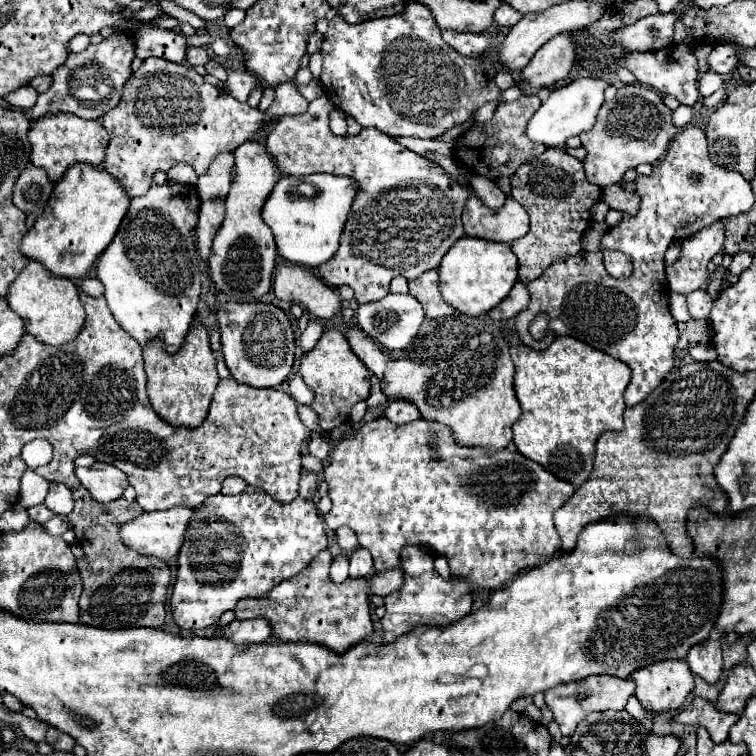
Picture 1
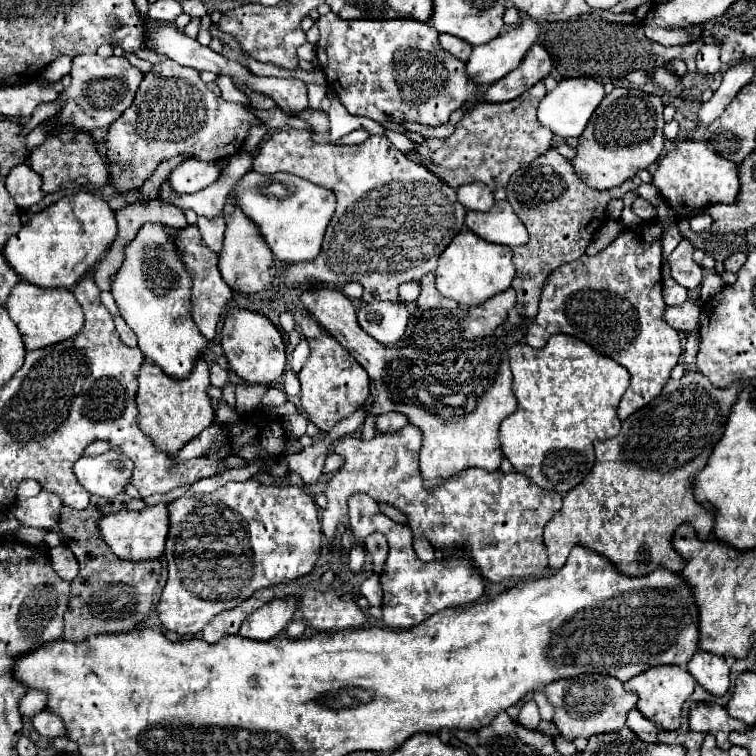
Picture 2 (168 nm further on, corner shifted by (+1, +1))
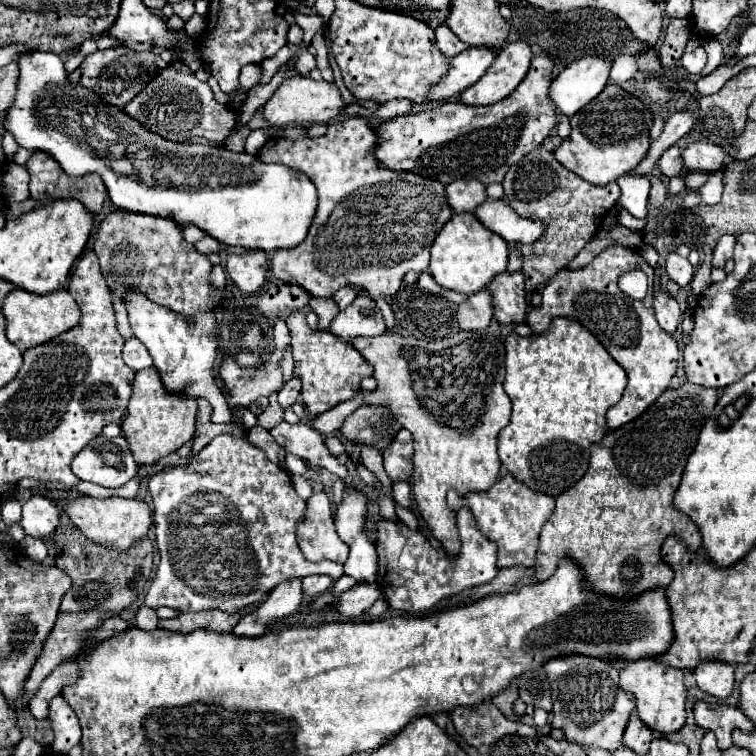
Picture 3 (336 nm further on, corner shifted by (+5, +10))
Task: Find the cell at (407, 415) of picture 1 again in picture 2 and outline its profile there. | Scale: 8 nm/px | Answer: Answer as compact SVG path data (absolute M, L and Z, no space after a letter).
M384 413L376 419L376 433L394 433L408 425L408 419L398 413Z

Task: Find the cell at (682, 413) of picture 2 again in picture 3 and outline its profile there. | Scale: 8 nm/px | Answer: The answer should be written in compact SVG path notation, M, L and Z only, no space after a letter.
M684 382L680 388L668 388L666 392L662 392L658 400L634 422L626 422L624 426L610 430L602 438L602 442L596 442L590 448L592 458L586 474L556 498L556 510L542 526L540 548L536 552L534 566L538 580L550 578L558 566L558 560L570 556L586 572L592 590L596 588L598 592L608 592L626 600L654 586L666 588L674 578L674 570L660 556L660 546L666 536L680 536L690 550L698 550L702 546L702 534L698 526L692 522L690 516L674 506L674 494L680 486L686 460L694 452L698 444L698 434L706 418L710 418L716 402L716 388L704 388Z

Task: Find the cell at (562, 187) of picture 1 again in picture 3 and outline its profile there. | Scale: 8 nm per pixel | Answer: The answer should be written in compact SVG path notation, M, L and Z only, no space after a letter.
M538 146L536 150L526 154L518 164L510 166L502 186L504 186L504 200L510 204L510 208L518 216L522 216L526 220L542 222L542 226L544 226L544 232L536 242L532 242L532 244L512 244L522 254L522 262L524 262L522 274L524 274L524 280L526 280L526 292L530 292L530 294L536 292L538 286L542 286L548 278L552 278L560 268L564 268L568 262L574 260L574 256L598 232L598 228L604 220L604 214L608 214L618 204L618 198L620 198L620 186L616 182L610 182L606 186L594 186L594 184L582 180L578 174L570 172L566 166L562 166L554 158L554 152L546 150L544 146Z

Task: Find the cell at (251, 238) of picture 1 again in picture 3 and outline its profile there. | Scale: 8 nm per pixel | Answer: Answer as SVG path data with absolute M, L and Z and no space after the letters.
M246 250L246 254L232 254L226 260L226 272L242 292L252 294L266 280L268 254L262 250Z

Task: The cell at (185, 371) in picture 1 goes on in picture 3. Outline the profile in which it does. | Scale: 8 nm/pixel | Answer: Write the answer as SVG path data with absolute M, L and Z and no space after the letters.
M154 366L136 372L132 382L132 396L128 402L128 414L122 424L124 438L134 452L138 464L154 464L160 458L176 452L184 442L194 438L196 432L198 402L180 392L168 392Z

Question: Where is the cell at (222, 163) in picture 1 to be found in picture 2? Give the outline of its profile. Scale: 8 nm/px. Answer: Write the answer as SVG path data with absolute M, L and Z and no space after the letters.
M224 217L218 219L198 219L198 229L202 235L202 241L210 251L220 255L222 251L222 239L224 239Z

